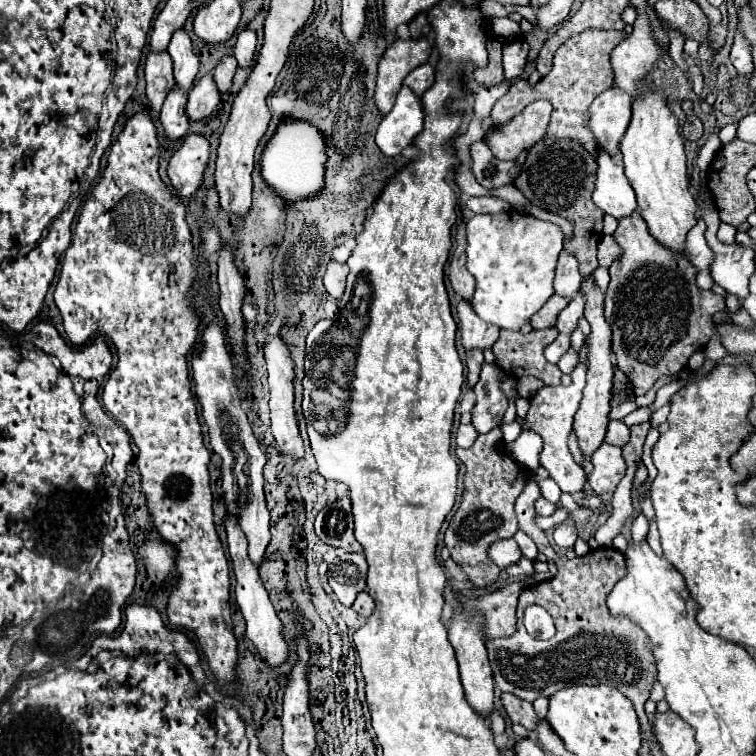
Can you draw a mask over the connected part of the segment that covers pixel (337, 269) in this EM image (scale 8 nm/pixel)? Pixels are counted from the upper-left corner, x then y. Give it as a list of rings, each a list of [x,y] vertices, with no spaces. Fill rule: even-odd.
[[[331,262],[327,266],[327,272],[325,272],[325,290],[329,296],[333,298],[341,298],[343,292],[345,292],[345,280],[347,280],[347,274],[349,274],[349,266],[347,264],[337,264],[337,262]]]

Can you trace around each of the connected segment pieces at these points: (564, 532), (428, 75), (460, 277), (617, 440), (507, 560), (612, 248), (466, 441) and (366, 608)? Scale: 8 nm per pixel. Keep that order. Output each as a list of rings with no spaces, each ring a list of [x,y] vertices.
[[[565,522],[561,526],[555,528],[553,532],[553,538],[555,538],[555,544],[561,546],[561,548],[573,548],[575,542],[577,542],[577,528],[573,522]]]
[[[429,64],[417,66],[413,72],[409,72],[409,76],[403,80],[403,86],[411,88],[417,96],[421,96],[425,90],[429,90],[433,86],[435,80],[435,68]]]
[[[463,222],[457,232],[457,248],[449,264],[449,280],[457,298],[471,302],[475,294],[475,278],[465,266],[465,246],[467,246],[467,240],[465,240],[465,222]]]
[[[609,420],[609,430],[605,436],[605,442],[615,446],[625,446],[629,442],[629,428],[623,420]]]
[[[513,538],[497,540],[489,548],[489,560],[493,560],[499,568],[507,568],[509,564],[517,562],[519,558],[521,558],[521,550]]]
[[[603,236],[601,244],[599,244],[599,254],[597,254],[599,266],[609,268],[619,254],[621,254],[621,248],[619,248],[619,244],[615,242],[615,238],[613,238],[613,236]]]
[[[467,424],[467,426],[459,426],[457,428],[457,434],[455,434],[455,442],[457,442],[457,446],[461,446],[461,448],[471,448],[473,446],[473,440],[477,438],[479,434],[477,434],[477,430],[471,426],[471,424]]]
[[[359,592],[357,594],[357,600],[355,600],[355,604],[353,604],[353,610],[357,612],[357,614],[361,614],[361,616],[369,616],[371,614],[371,610],[373,610],[373,600],[371,600],[371,596],[367,594],[367,592]]]

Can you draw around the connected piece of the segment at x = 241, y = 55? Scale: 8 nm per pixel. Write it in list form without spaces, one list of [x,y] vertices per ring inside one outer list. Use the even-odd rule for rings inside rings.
[[[245,28],[239,32],[237,36],[237,44],[235,44],[235,58],[239,62],[241,68],[247,68],[253,64],[253,56],[255,56],[255,50],[257,50],[257,38],[255,38],[255,32]]]

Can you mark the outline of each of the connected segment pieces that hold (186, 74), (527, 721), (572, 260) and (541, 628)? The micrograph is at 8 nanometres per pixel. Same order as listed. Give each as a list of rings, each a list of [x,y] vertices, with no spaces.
[[[179,28],[179,32],[173,32],[173,38],[169,42],[169,54],[173,58],[173,66],[175,66],[175,82],[189,92],[195,76],[199,72],[199,58],[193,52],[193,44],[191,44],[191,36],[185,28]]]
[[[503,694],[501,696],[501,702],[503,702],[505,712],[511,718],[511,722],[519,722],[529,732],[535,728],[537,716],[533,712],[533,704],[531,702],[525,702],[525,700],[521,700],[521,698],[513,696],[513,694]]]
[[[561,252],[559,254],[559,264],[557,264],[557,276],[555,276],[555,292],[559,296],[573,298],[581,286],[583,276],[579,274],[579,262],[571,252]]]
[[[537,604],[525,608],[525,628],[535,638],[553,638],[553,632],[555,632],[553,618],[549,616],[549,612],[545,612],[545,608]]]

